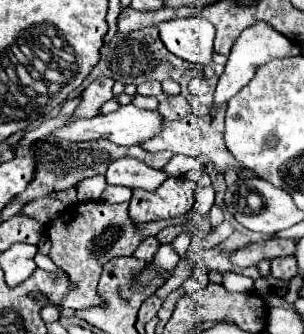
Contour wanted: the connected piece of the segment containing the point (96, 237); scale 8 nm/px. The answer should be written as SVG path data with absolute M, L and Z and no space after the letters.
M91 201L91 203L77 203L73 207L67 207L63 215L59 215L55 221L47 225L47 237L51 239L53 247L49 257L69 273L69 281L73 289L69 289L63 307L69 309L83 309L91 305L101 305L97 297L97 283L103 271L103 265L111 257L121 255L133 255L133 251L143 243L145 237L155 237L161 229L173 227L173 225L187 225L189 235L201 235L197 229L193 229L193 223L197 219L195 209L187 211L181 217L171 217L165 221L149 221L149 223L135 223L129 217L129 203L105 203L105 201Z

